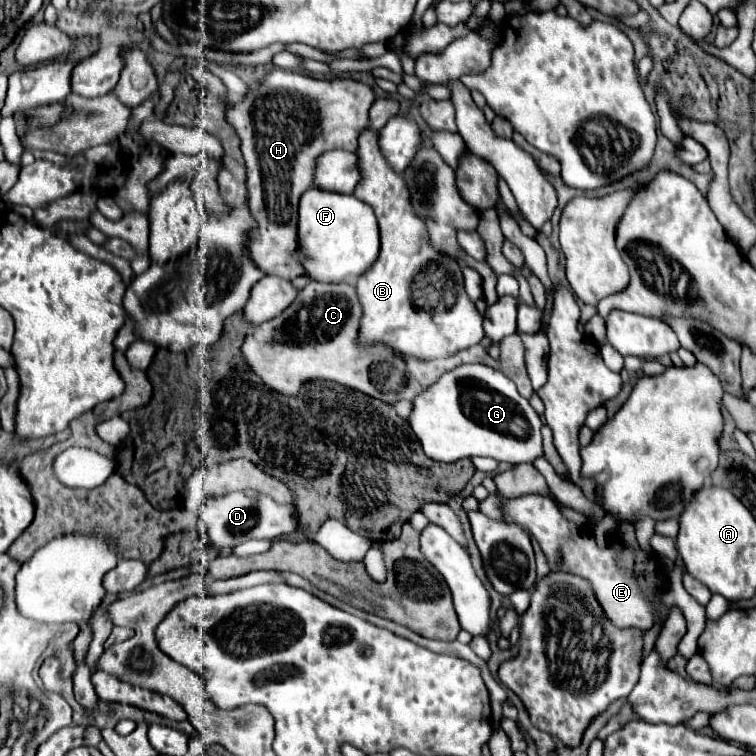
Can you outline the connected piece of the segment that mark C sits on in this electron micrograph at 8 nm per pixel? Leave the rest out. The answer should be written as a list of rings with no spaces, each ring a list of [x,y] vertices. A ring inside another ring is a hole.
[[[351,281],[329,285],[329,287],[325,287],[323,283],[307,283],[303,289],[299,289],[297,299],[281,315],[277,315],[267,323],[257,325],[245,335],[241,353],[245,363],[251,367],[251,371],[267,387],[289,397],[295,397],[301,385],[313,379],[325,379],[325,381],[331,379],[339,385],[357,389],[385,403],[397,399],[411,401],[413,395],[429,387],[429,383],[433,383],[437,375],[463,363],[483,363],[493,369],[499,369],[517,385],[517,391],[525,399],[529,399],[535,393],[527,375],[525,345],[517,333],[501,341],[499,361],[491,359],[481,345],[463,349],[461,353],[447,359],[419,361],[413,357],[397,355],[395,351],[389,351],[389,347],[385,345],[371,345],[359,349],[355,343],[359,317],[361,317],[361,307],[357,303],[355,285]]]

